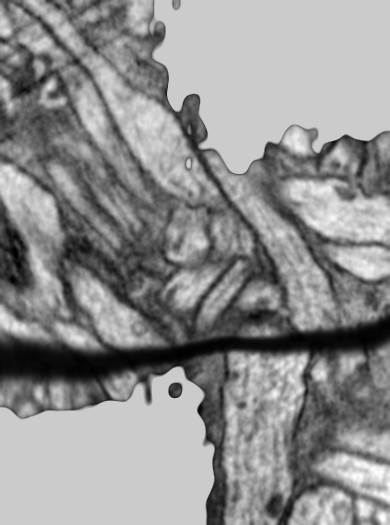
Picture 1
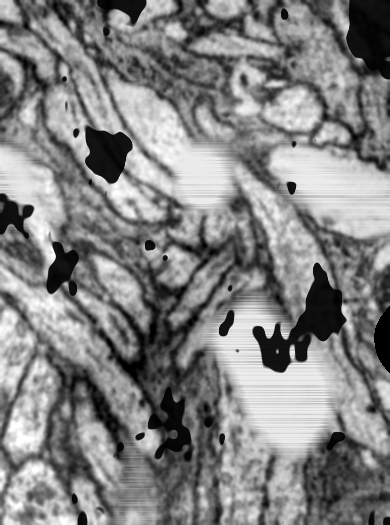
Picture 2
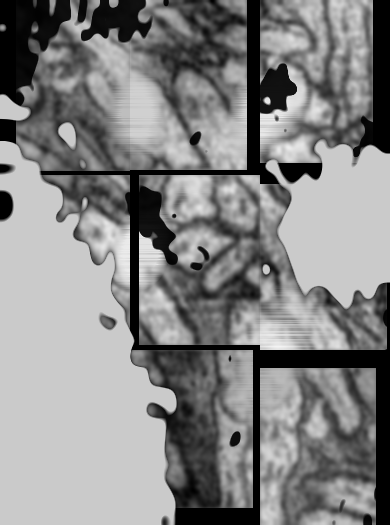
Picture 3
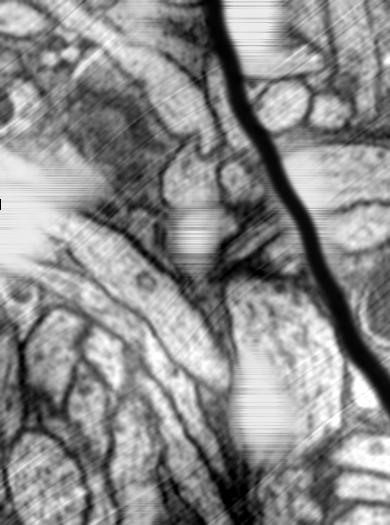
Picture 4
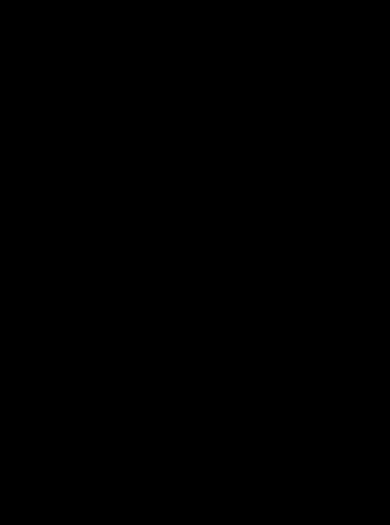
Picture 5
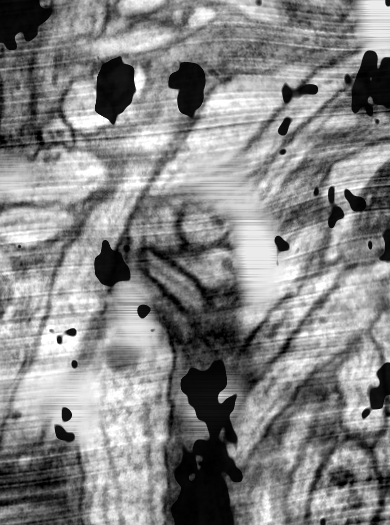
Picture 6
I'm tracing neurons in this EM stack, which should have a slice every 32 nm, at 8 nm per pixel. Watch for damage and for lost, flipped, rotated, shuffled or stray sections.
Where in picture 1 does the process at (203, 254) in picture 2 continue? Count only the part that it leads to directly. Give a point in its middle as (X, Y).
(187, 288)

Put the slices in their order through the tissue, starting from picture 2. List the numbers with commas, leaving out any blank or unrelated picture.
2, 6, 1, 3, 4

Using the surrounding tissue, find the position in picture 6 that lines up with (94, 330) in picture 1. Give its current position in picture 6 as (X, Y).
(305, 276)

